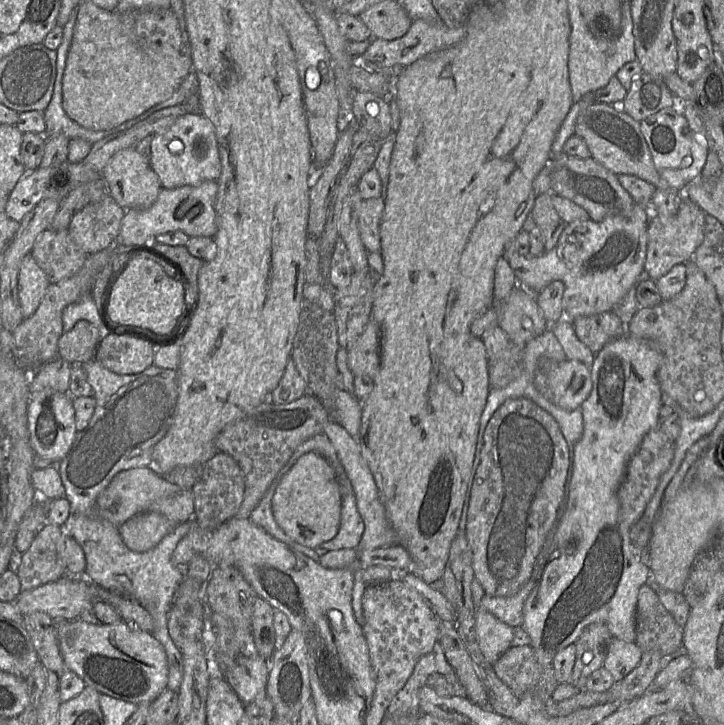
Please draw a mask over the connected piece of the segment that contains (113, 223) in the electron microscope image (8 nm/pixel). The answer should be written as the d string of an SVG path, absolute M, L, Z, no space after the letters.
M109 196L83 207L71 219L68 233L86 255L115 245L125 210Z

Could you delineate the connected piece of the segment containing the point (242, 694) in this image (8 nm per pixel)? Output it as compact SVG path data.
M258 654L240 656L224 678L245 705L267 694L268 666Z

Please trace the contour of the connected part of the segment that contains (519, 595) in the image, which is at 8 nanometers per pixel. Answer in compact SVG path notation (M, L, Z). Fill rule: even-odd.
M552 529L537 558L530 579L523 585L523 587L516 594L509 597L484 594L481 600L481 606L508 626L522 626L524 603L533 589L539 584L551 551Z

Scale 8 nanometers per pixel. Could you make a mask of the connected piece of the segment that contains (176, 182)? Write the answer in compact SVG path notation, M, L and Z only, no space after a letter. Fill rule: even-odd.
M202 113L178 117L166 131L153 136L149 163L165 189L216 181L221 174L221 163L213 124Z

